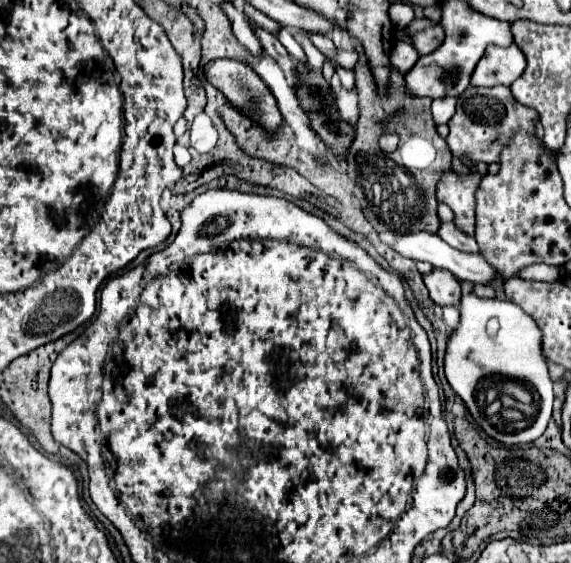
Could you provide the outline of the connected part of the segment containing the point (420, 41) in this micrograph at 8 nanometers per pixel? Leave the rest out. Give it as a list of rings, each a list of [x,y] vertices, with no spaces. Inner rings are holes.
[[[436,24],[436,26],[428,28],[428,30],[416,32],[410,40],[412,40],[412,46],[418,50],[418,54],[420,54],[420,56],[426,56],[426,54],[434,52],[434,50],[442,44],[444,32],[442,32],[442,26]]]

